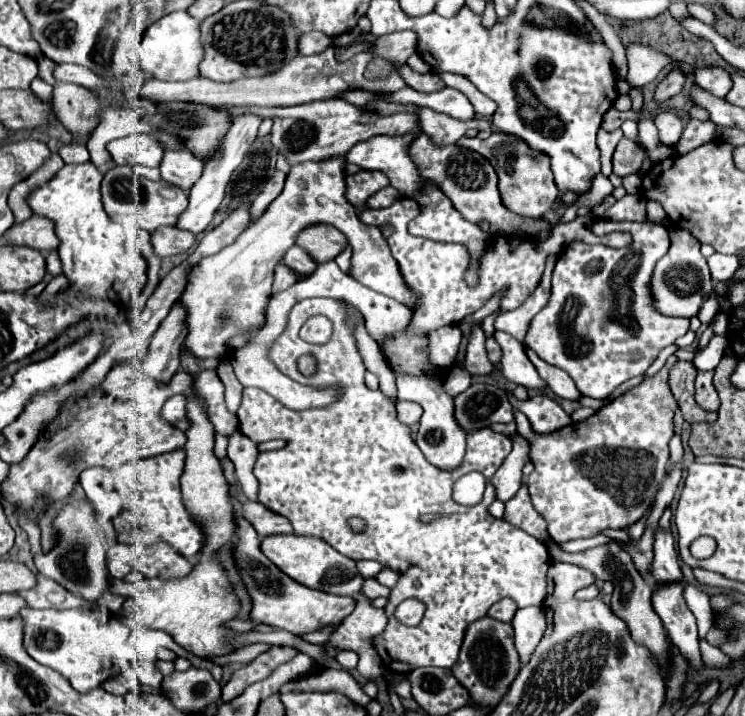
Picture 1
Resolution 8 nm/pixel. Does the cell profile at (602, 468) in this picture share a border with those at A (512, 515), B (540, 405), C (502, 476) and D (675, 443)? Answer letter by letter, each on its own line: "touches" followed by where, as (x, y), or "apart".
A: touches (537, 510)
B: touches (534, 429)
C: touches (529, 441)
D: touches (669, 451)

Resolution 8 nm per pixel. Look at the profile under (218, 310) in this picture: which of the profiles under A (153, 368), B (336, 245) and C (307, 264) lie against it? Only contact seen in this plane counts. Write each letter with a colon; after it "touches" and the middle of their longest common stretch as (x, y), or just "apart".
A: touches (186, 322)
B: touches (325, 223)
C: touches (286, 252)

